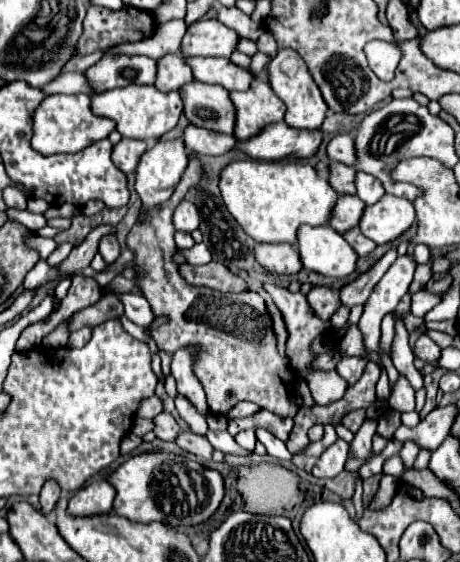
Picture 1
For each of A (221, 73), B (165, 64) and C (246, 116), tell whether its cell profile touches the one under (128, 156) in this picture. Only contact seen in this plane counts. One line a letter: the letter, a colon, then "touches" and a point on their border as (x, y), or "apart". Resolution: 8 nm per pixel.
A: apart
B: apart
C: apart

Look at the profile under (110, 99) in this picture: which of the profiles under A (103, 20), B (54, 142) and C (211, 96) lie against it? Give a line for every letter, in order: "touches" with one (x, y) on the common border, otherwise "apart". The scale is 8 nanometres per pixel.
A: apart
B: touches (100, 115)
C: touches (181, 100)

